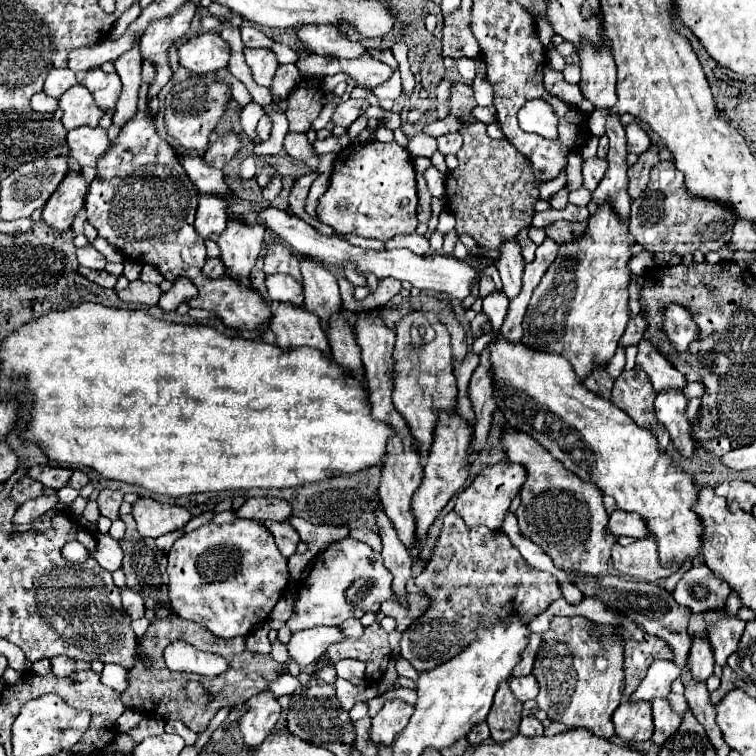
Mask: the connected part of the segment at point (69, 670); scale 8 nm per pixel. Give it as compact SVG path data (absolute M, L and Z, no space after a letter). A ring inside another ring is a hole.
M51 658L51 664L53 664L53 674L57 674L57 676L67 676L67 674L73 674L77 670L91 668L89 662L79 662L73 658Z

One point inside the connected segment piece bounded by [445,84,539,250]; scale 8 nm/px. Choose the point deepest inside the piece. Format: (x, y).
(492, 191)

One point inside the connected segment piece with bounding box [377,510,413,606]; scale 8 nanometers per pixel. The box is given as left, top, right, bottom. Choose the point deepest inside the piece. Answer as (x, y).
(396, 557)

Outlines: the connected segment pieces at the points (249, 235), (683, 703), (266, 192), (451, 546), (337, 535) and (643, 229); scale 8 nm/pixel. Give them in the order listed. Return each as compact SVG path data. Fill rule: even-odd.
M227 222L223 234L219 234L221 260L233 278L249 276L251 268L263 246L265 226L243 226L243 222Z
M669 694L667 696L667 700L669 700L669 704L673 706L673 710L675 712L679 712L679 714L685 714L687 710L689 710L689 706L687 706L687 700L685 700L685 696L683 694Z
M277 176L275 180L271 180L265 188L263 188L262 195L267 202L272 202L275 196L281 192L281 176Z
M457 512L445 516L433 558L415 578L415 584L429 594L431 606L403 632L401 656L419 672L431 670L465 650L475 640L477 626L491 626L513 610L529 622L547 610L553 600L561 598L555 578L531 568L501 530L469 528Z
M289 518L289 522L297 528L301 534L301 540L309 544L309 550L313 554L321 554L329 544L339 542L349 536L350 530L345 526L313 526L307 520L301 518Z
M665 160L651 170L651 180L645 194L633 200L629 232L637 244L651 252L675 252L685 256L701 250L707 254L711 250L719 250L731 240L735 222L735 214L731 214L727 206L691 198L691 194L683 190L683 172L679 172L671 160Z

